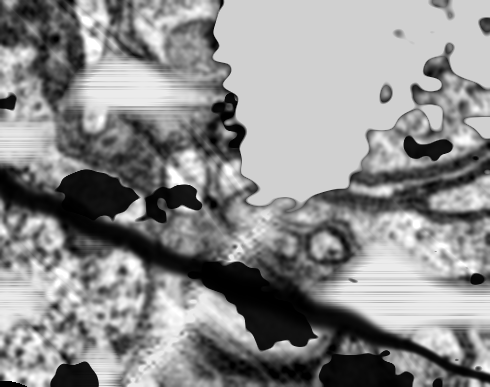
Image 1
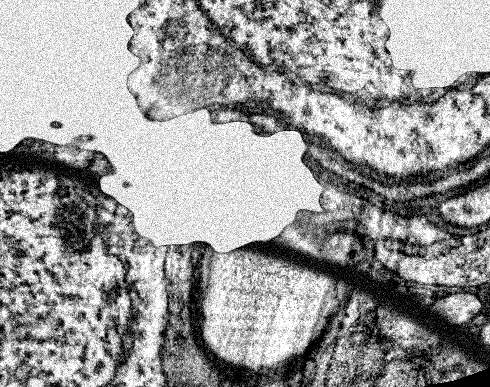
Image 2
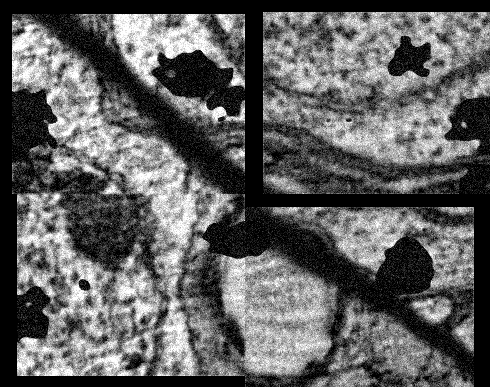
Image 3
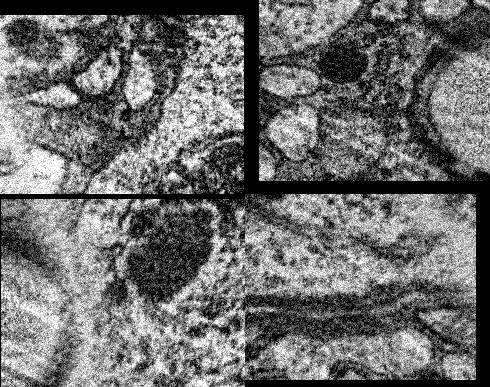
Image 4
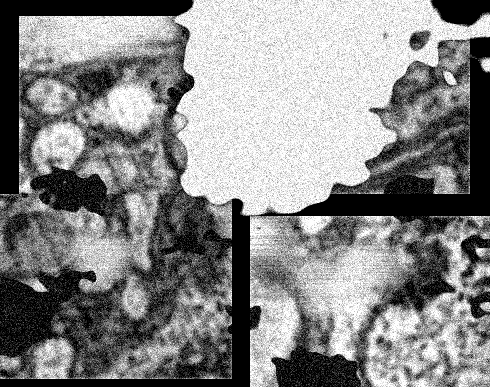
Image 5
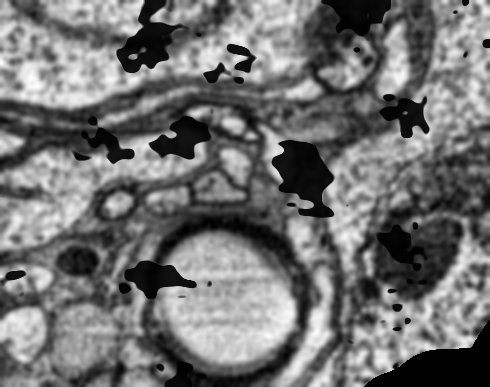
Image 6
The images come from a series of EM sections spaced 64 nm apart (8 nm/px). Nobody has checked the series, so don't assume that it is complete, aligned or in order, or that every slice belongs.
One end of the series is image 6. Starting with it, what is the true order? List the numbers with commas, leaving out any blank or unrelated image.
6, 4, 3, 1, 5, 2

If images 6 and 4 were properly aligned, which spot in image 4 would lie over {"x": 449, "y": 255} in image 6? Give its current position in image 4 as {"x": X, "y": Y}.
{"x": 202, "y": 252}

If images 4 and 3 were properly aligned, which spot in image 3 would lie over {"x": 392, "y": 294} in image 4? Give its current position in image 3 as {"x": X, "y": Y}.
{"x": 325, "y": 139}

